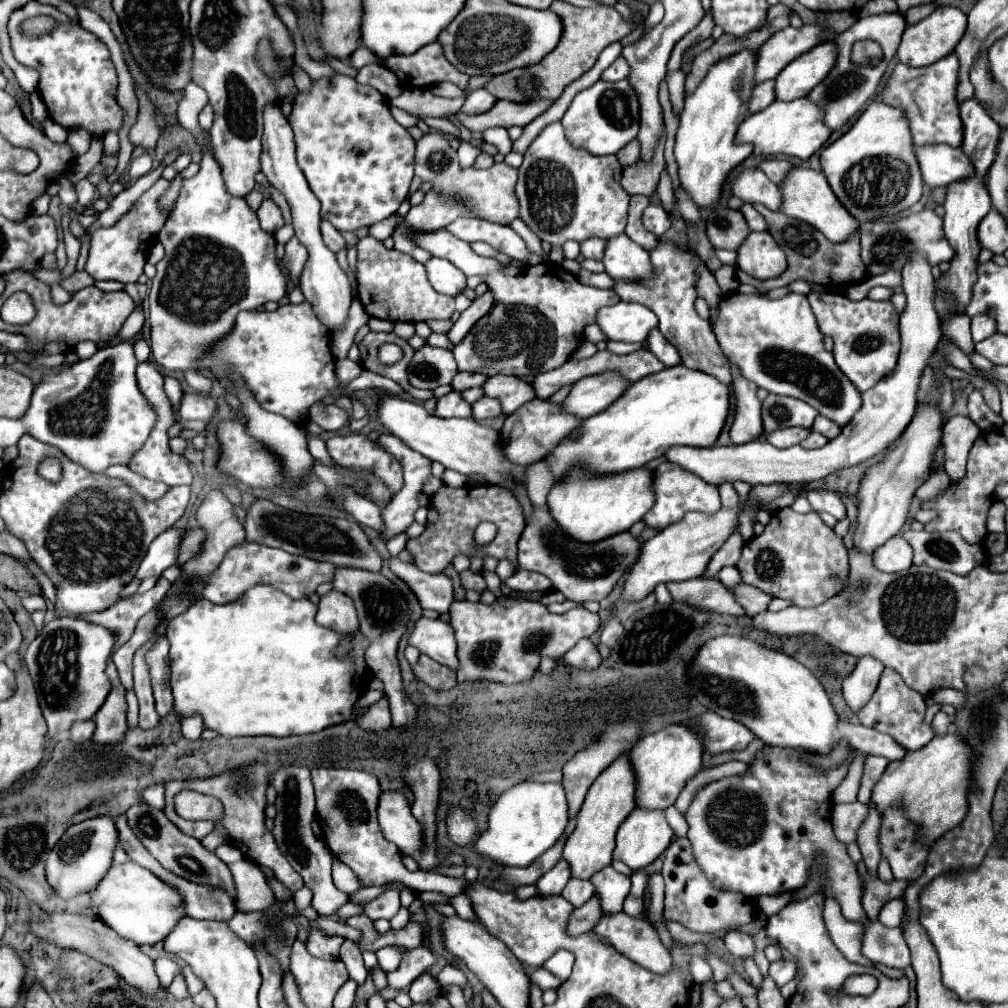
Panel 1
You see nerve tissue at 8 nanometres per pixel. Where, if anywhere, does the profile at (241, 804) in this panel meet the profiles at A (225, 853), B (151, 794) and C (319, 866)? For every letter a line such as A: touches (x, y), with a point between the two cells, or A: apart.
A: touches (239, 849)
B: touches (165, 796)
C: touches (287, 859)

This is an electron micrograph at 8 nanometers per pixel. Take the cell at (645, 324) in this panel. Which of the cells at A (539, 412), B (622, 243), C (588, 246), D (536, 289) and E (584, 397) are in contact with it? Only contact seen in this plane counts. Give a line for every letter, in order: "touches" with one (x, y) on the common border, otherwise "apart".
A: apart
B: apart
C: apart
D: touches (603, 307)
E: apart

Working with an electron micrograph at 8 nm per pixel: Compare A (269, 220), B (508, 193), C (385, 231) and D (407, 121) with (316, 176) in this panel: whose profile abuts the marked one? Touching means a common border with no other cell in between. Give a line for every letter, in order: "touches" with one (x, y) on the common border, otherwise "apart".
A: apart
B: touches (414, 158)
C: touches (382, 220)
D: touches (395, 119)

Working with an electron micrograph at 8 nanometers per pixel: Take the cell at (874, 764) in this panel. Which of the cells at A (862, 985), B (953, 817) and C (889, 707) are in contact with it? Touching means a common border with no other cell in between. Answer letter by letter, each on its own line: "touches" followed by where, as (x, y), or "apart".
A: apart
B: touches (877, 781)
C: apart

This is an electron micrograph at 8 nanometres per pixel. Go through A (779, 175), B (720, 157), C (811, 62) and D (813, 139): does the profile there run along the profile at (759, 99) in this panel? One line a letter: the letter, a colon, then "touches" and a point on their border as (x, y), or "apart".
A: apart
B: touches (748, 100)
C: touches (773, 90)
D: touches (761, 109)

